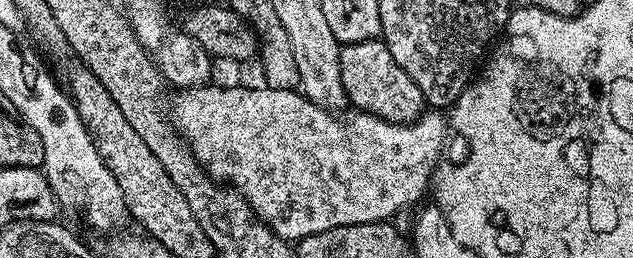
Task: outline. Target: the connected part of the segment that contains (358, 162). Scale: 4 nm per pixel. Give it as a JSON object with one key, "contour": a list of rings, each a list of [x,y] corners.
{"contour":[[[205,85],[203,87],[189,87],[181,90],[180,95],[172,103],[172,112],[170,118],[176,124],[176,129],[180,136],[184,138],[185,143],[194,153],[194,157],[204,166],[208,176],[217,183],[223,183],[233,187],[243,199],[247,201],[254,209],[254,213],[266,225],[270,225],[270,229],[274,229],[274,233],[278,233],[278,237],[289,241],[299,241],[310,237],[314,233],[326,233],[326,229],[334,229],[335,227],[345,227],[346,225],[366,225],[367,223],[382,223],[391,220],[392,215],[399,213],[403,207],[408,207],[411,203],[419,204],[424,194],[429,194],[430,188],[434,183],[434,176],[437,167],[441,166],[442,159],[440,154],[444,151],[444,138],[450,135],[450,127],[446,122],[445,116],[440,113],[425,113],[420,116],[414,123],[391,123],[385,119],[379,119],[377,115],[371,113],[353,114],[353,119],[349,123],[343,123],[339,118],[339,114],[333,113],[314,105],[299,90],[278,89],[277,87],[269,87],[267,85],[259,85],[260,87],[212,87],[213,85]]]}

